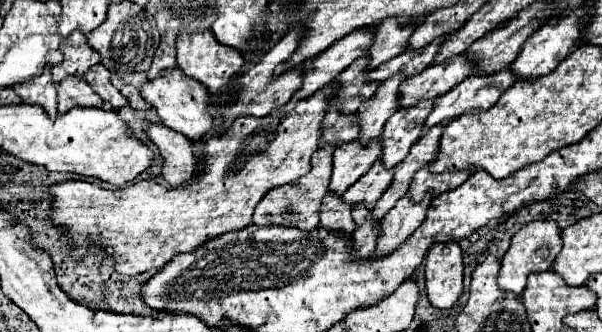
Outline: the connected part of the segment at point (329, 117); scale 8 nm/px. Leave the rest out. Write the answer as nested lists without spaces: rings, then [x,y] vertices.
[[[329,107],[323,121],[321,121],[321,137],[319,137],[319,147],[325,145],[343,145],[349,141],[355,141],[359,135],[357,125],[353,125],[355,115],[341,115],[337,109]]]

